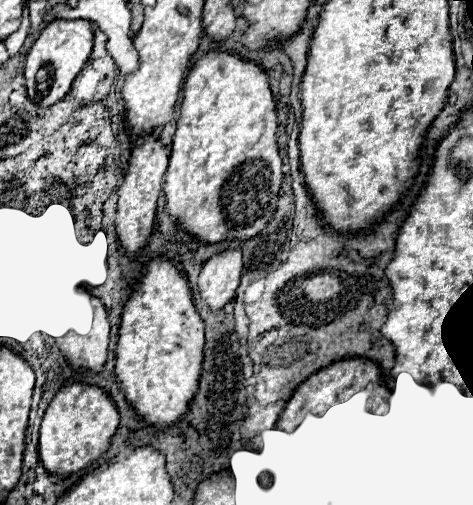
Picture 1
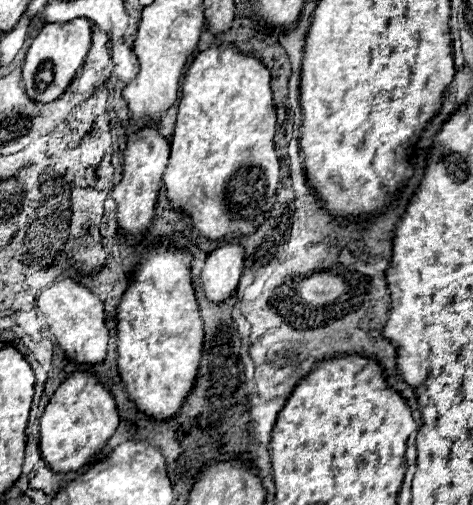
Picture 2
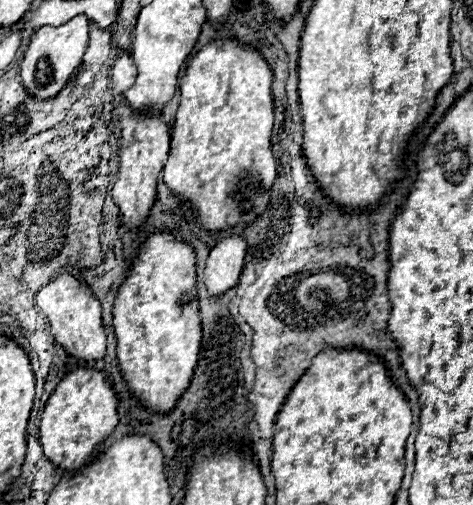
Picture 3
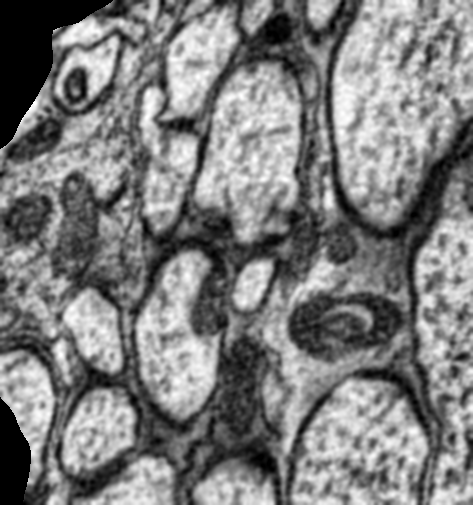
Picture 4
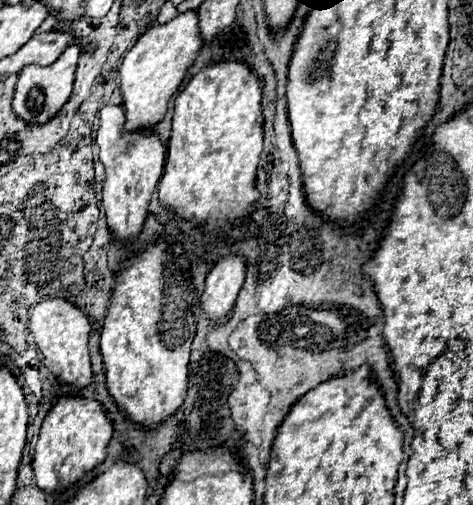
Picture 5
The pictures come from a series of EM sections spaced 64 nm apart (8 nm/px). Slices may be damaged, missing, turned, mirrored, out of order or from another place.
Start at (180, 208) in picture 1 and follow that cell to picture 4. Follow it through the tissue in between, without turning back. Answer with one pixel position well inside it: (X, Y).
(249, 173)

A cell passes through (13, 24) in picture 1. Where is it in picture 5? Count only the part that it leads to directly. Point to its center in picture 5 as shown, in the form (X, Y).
(14, 24)

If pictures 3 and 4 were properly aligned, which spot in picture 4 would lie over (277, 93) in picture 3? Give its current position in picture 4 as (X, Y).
(309, 120)

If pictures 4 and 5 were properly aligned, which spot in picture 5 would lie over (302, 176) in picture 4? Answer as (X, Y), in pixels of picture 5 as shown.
(265, 185)

